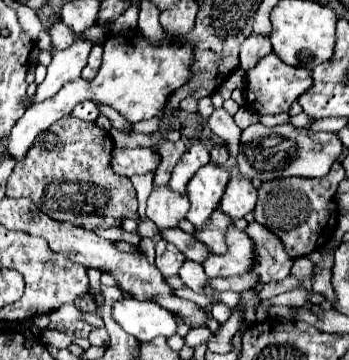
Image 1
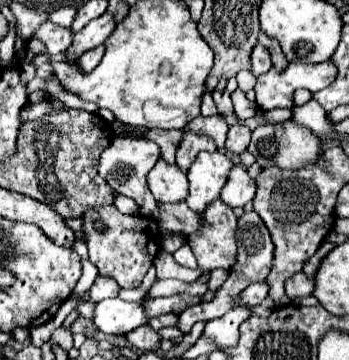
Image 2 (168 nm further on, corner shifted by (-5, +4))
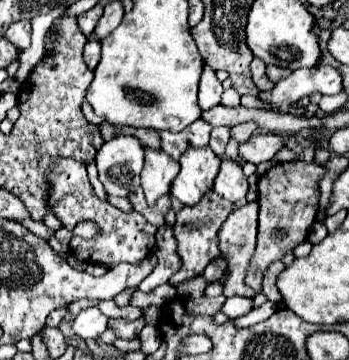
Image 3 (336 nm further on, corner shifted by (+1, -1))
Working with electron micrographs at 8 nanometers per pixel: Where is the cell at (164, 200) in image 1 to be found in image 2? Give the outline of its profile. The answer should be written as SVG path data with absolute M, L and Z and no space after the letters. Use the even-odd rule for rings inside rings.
M163 159L155 163L155 167L147 175L149 189L159 203L173 203L187 197L187 175L177 165L167 165Z

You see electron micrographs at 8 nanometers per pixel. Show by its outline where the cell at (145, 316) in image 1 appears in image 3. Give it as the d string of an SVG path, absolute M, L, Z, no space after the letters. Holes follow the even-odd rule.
M91 306L81 310L75 316L73 332L83 340L93 340L107 330L107 322L109 322L109 316L105 316L97 306Z

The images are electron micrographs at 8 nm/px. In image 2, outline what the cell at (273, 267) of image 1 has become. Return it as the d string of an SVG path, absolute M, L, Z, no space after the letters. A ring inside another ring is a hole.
M251 211L251 213L243 213L243 217L239 217L237 221L237 231L235 231L235 239L237 239L237 261L231 267L231 275L227 277L227 281L221 285L221 289L217 291L215 299L209 303L201 303L195 307L187 307L183 311L183 317L179 315L177 327L181 329L181 333L189 333L193 323L197 321L209 321L209 319L217 319L223 317L229 309L231 309L231 301L235 299L235 295L239 295L247 285L257 283L257 281L265 281L269 269L271 269L271 257L273 257L273 243L271 237L267 233L267 227L263 225L263 219ZM183 319L183 321L181 321Z

